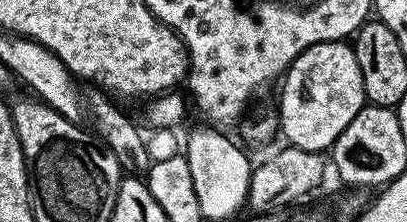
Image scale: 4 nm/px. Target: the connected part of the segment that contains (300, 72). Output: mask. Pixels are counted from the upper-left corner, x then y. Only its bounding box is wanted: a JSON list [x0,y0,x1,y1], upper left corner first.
[279,41,366,154]

